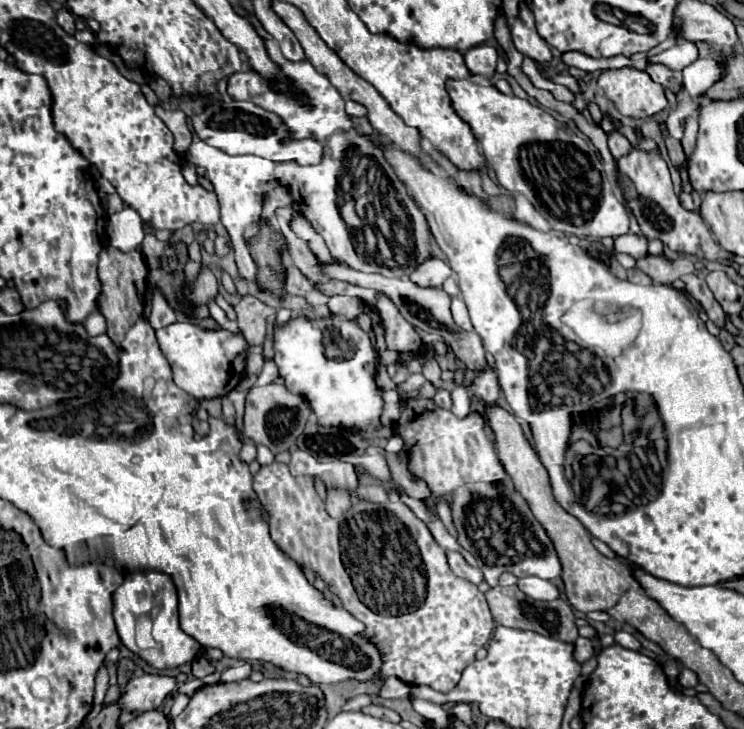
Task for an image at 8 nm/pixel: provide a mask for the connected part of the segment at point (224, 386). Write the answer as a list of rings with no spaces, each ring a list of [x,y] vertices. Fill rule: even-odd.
[[[212,317],[200,323],[172,323],[156,331],[158,345],[174,371],[174,383],[196,399],[212,399],[228,395],[246,373],[248,341],[244,335],[222,329]]]

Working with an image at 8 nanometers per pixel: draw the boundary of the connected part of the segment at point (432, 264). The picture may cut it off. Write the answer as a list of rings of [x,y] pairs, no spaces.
[[[434,257],[434,259],[428,259],[422,265],[418,265],[416,271],[410,275],[410,281],[414,281],[420,287],[436,287],[436,289],[440,289],[442,283],[450,275],[452,275],[452,269],[448,267],[448,263]]]

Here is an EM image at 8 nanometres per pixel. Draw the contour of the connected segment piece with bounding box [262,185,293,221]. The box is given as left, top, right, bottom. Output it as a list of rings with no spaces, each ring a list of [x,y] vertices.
[[[279,185],[265,195],[262,206],[262,219],[270,221],[274,217],[276,209],[282,204],[289,204],[291,206],[293,199],[288,189]]]

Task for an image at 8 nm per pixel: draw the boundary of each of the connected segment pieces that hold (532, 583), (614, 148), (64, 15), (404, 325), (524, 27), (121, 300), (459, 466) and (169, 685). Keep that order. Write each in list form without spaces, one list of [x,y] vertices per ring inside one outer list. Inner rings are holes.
[[[538,577],[518,579],[518,587],[524,595],[528,595],[536,601],[552,601],[552,599],[558,597],[558,589],[550,581],[544,581],[544,579],[538,579]]]
[[[620,131],[608,133],[608,147],[610,147],[610,153],[612,153],[614,159],[618,159],[618,157],[622,157],[622,155],[628,155],[630,149],[632,149],[630,141],[628,141]]]
[[[68,9],[58,11],[56,19],[58,19],[58,25],[60,25],[68,35],[74,35],[74,31],[76,31],[76,27],[74,27],[74,17],[72,17],[72,13],[70,13]]]
[[[378,293],[374,309],[382,319],[386,345],[388,349],[394,349],[398,353],[400,363],[410,363],[412,359],[418,359],[424,353],[424,343],[416,329],[400,315],[396,305],[392,305],[392,301],[384,297],[384,293]]]
[[[520,1],[520,13],[512,23],[512,39],[514,39],[516,49],[522,55],[526,55],[526,57],[530,57],[530,59],[534,59],[538,63],[550,61],[550,57],[552,57],[550,47],[538,35],[536,25],[534,25],[534,15],[532,15],[526,1]]]
[[[104,247],[98,261],[98,279],[100,279],[100,295],[98,295],[98,311],[106,317],[106,333],[114,343],[120,343],[128,329],[136,323],[136,319],[142,315],[142,297],[146,293],[146,279],[148,279],[148,267],[140,251],[120,251],[116,247]]]
[[[408,403],[400,405],[404,409],[400,407],[400,419],[394,425],[394,433],[404,439],[404,449],[408,451],[408,473],[426,481],[434,495],[452,493],[456,487],[470,481],[504,481],[506,471],[502,469],[492,439],[484,431],[486,421],[482,413],[472,411],[464,419],[458,419],[452,411],[436,409],[428,403],[428,415],[414,415],[406,413]]]
[[[144,673],[140,677],[132,677],[132,681],[124,687],[120,705],[124,711],[152,711],[162,705],[164,697],[174,689],[174,677],[160,673]]]

